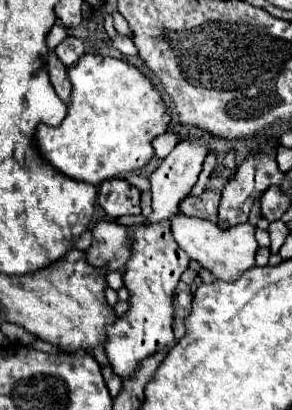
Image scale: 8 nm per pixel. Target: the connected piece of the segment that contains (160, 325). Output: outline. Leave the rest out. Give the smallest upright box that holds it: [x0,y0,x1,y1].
[105,219,189,379]

